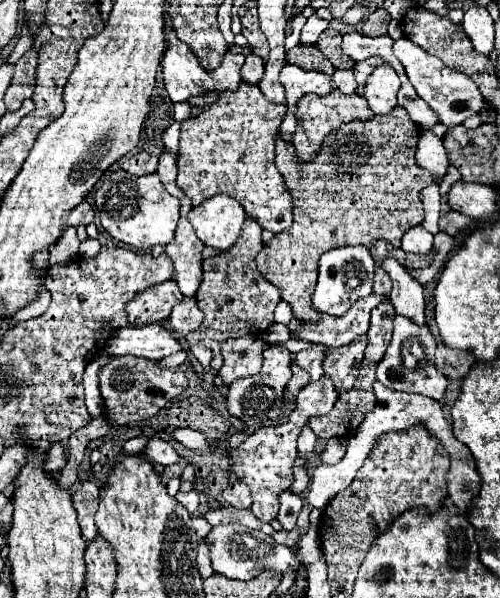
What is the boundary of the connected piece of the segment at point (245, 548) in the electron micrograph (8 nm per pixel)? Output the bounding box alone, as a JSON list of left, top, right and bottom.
[206,524,306,580]

